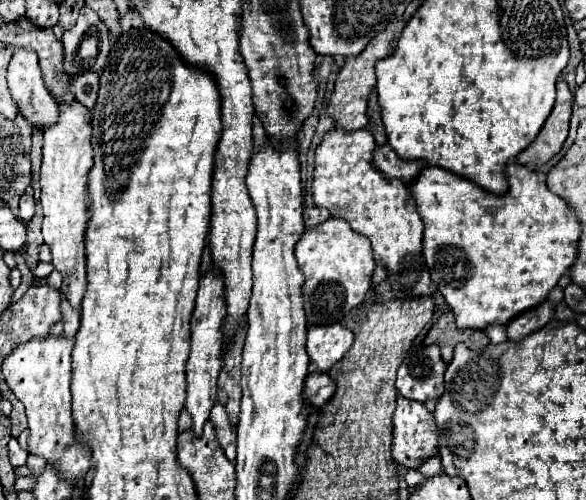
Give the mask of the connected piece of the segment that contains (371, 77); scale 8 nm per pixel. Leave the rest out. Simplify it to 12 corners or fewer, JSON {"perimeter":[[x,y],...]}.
{"perimeter":[[405,26],[379,32],[341,68],[329,104],[337,126],[367,126],[375,62],[387,58]]}

